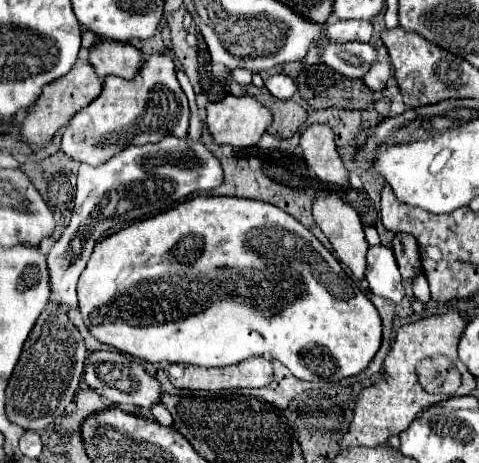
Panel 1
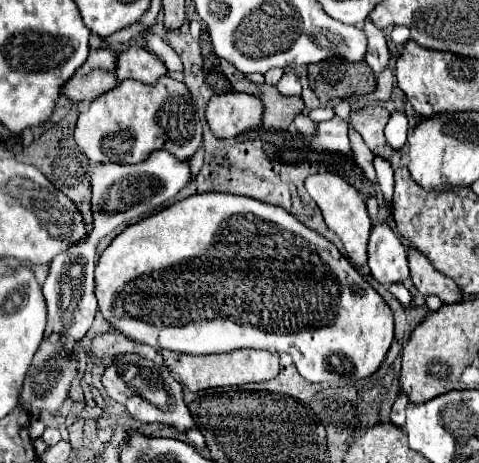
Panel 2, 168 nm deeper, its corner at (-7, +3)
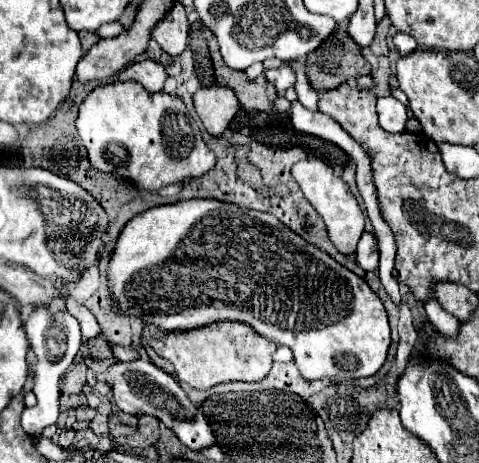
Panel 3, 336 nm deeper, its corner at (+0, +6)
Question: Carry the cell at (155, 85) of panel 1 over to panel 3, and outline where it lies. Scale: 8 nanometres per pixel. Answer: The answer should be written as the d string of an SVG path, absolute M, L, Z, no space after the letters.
M114 82L94 88L80 104L76 130L94 168L130 178L136 188L148 192L202 176L216 162L182 98L166 92L148 94L138 82Z

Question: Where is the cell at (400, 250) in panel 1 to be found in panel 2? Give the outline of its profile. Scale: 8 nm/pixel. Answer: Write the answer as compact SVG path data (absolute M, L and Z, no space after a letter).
M415 249L409 251L409 269L413 285L421 295L437 295L443 303L459 303L463 299L463 291L459 289L459 285L435 271L425 255L419 255L419 251Z

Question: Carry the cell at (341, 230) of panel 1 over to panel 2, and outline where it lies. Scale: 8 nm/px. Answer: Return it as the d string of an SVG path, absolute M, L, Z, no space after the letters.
M329 171L309 175L305 179L305 187L307 187L311 199L319 205L327 227L343 241L351 263L355 263L357 267L365 265L367 263L367 241L369 241L369 233L371 233L371 219L367 215L363 197L343 177L329 173Z

